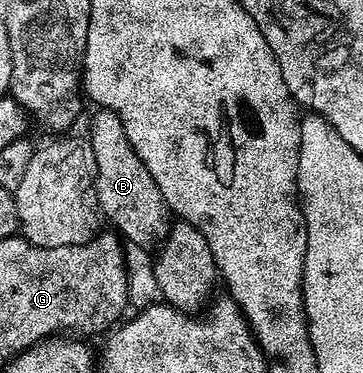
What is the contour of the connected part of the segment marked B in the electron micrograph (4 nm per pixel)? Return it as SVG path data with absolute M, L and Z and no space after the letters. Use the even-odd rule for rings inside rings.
M94 111L93 125L89 128L87 139L98 163L98 206L100 215L113 220L112 227L126 241L133 241L144 246L151 245L153 239L164 237L167 231L165 216L167 209L163 194L159 194L159 186L155 186L155 178L143 166L139 154L131 146L119 118L114 112Z

